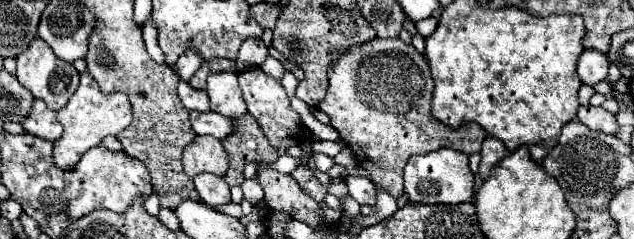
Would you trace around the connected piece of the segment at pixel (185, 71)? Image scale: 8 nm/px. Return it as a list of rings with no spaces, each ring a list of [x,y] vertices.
[[[189,49],[187,53],[183,53],[179,59],[177,59],[177,71],[179,71],[179,77],[183,81],[189,81],[191,75],[201,67],[203,63],[203,57],[199,57],[199,53],[195,53],[193,49]]]

